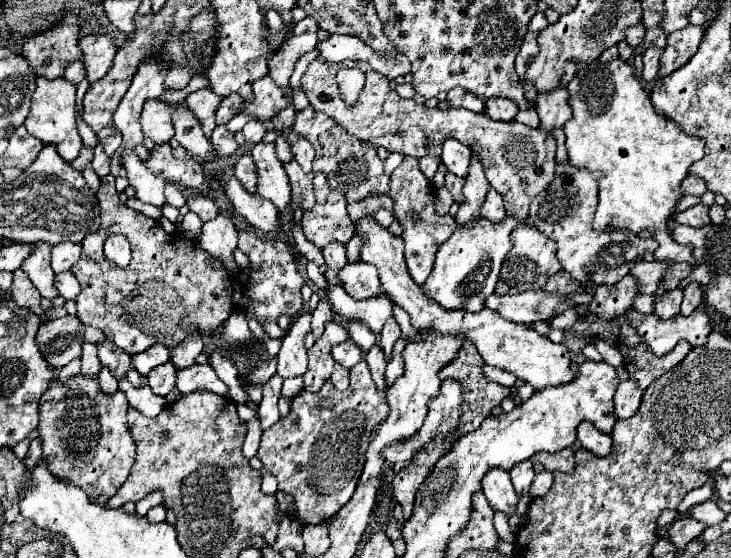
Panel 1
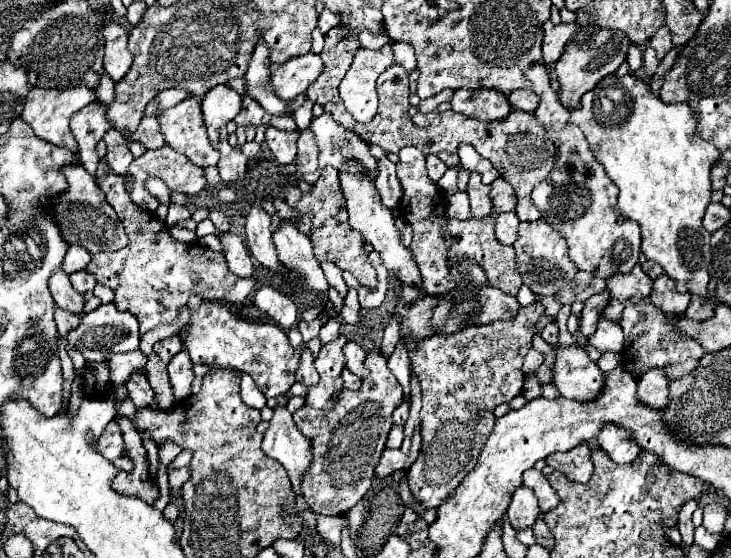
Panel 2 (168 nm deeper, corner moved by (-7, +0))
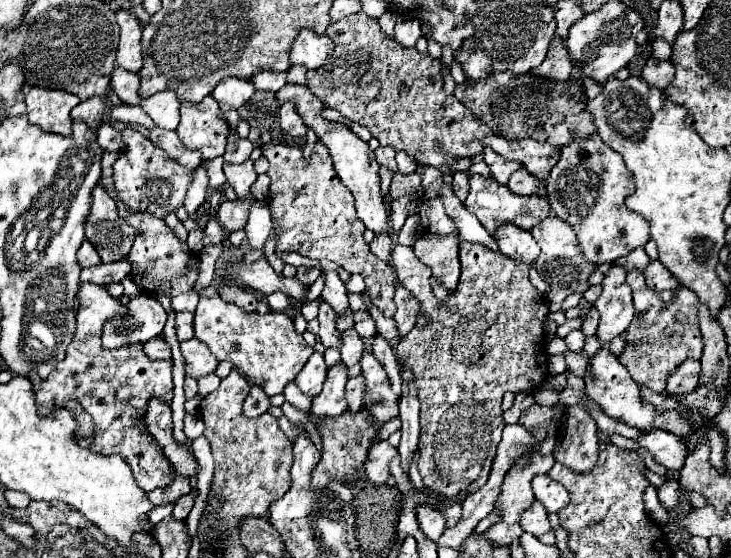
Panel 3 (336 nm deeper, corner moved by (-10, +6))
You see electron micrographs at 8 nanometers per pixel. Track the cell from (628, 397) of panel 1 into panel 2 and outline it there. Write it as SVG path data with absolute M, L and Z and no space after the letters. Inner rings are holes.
M649 369L645 375L639 377L637 381L637 399L651 407L651 409L659 409L663 407L663 403L667 401L667 379L663 375L663 371L659 369Z

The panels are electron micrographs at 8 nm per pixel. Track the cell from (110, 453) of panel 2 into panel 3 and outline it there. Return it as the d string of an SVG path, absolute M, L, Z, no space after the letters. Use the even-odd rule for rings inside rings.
M82 283L80 291L80 309L76 313L78 329L74 341L70 343L68 355L48 379L40 379L38 373L30 373L28 379L32 383L32 391L36 397L36 409L40 417L48 417L50 413L64 409L66 401L78 401L94 421L94 437L90 443L90 451L102 455L120 455L134 471L138 485L144 491L152 491L158 487L170 485L174 479L174 467L164 457L160 445L148 431L140 431L138 419L144 419L148 411L148 401L152 397L162 399L166 405L172 401L172 361L152 361L144 353L144 343L122 345L120 349L104 349L102 347L102 327L112 317L126 317L126 305L114 299L104 287Z

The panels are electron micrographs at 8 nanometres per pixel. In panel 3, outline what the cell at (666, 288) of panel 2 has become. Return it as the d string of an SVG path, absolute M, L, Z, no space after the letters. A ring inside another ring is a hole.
M650 261L648 267L644 269L644 277L646 277L646 285L654 291L680 287L678 281L674 281L674 277L670 277L670 273L666 273L666 269L662 269L660 261Z

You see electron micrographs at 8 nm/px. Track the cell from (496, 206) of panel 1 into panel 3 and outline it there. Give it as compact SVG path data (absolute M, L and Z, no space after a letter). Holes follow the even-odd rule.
M502 225L502 229L498 229L496 241L500 243L500 251L504 255L510 255L512 259L524 261L528 265L534 265L536 257L540 255L540 245L532 237L532 233L514 229L514 225Z

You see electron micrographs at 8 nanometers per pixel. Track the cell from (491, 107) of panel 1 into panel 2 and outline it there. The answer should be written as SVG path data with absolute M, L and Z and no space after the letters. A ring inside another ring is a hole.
M517 89L517 91L513 91L513 93L507 97L507 101L509 101L509 105L511 105L513 109L521 109L521 111L529 111L529 113L533 113L535 107L537 107L537 103L539 103L537 95L531 93L531 91L527 91L527 89Z

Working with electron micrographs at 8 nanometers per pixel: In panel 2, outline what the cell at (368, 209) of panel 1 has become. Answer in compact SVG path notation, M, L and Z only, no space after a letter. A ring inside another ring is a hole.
M389 159L379 161L379 175L375 179L375 187L377 187L379 197L381 197L385 207L399 205L399 201L401 201L401 185L399 185L399 179L397 179L395 163L391 163Z

